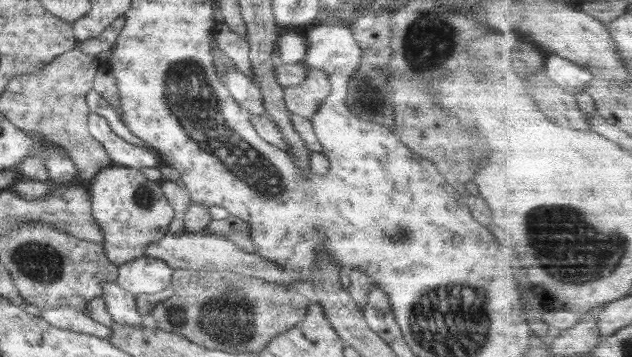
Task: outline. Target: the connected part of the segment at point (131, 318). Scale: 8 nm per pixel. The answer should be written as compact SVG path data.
M114 280L103 282L101 297L106 303L113 322L123 324L124 326L143 326L143 314L137 307L136 296L124 290Z

